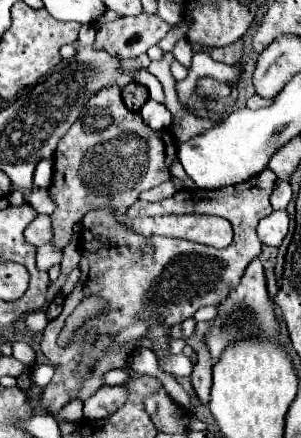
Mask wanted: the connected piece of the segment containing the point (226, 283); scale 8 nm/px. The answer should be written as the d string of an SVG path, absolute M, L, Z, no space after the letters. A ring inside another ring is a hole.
M266 169L240 185L216 191L182 189L176 191L174 197L168 197L164 201L136 201L128 209L128 217L158 217L170 213L206 213L224 217L234 227L234 241L228 245L228 249L214 249L192 241L168 241L168 237L140 237L118 225L108 209L86 213L82 219L82 261L78 265L80 279L72 293L66 297L62 313L44 329L44 337L40 343L42 353L56 369L52 381L42 389L42 409L56 417L58 411L72 399L86 401L90 395L94 395L104 385L104 373L116 367L126 367L130 353L134 353L134 349L140 347L142 339L146 339L144 333L148 333L152 317L160 317L164 325L174 327L176 323L192 317L200 307L216 307L224 303L230 289L236 287L240 277L244 275L246 265L262 251L262 243L256 235L256 225L262 217L272 213L268 197L276 179L276 173ZM146 245L152 247L150 253L142 251L142 247ZM88 295L100 295L110 303L108 311L94 319L98 331L96 341L86 343L84 339L76 337L70 347L58 347L56 341L64 325L64 315L70 315L76 309L76 299L84 299Z

